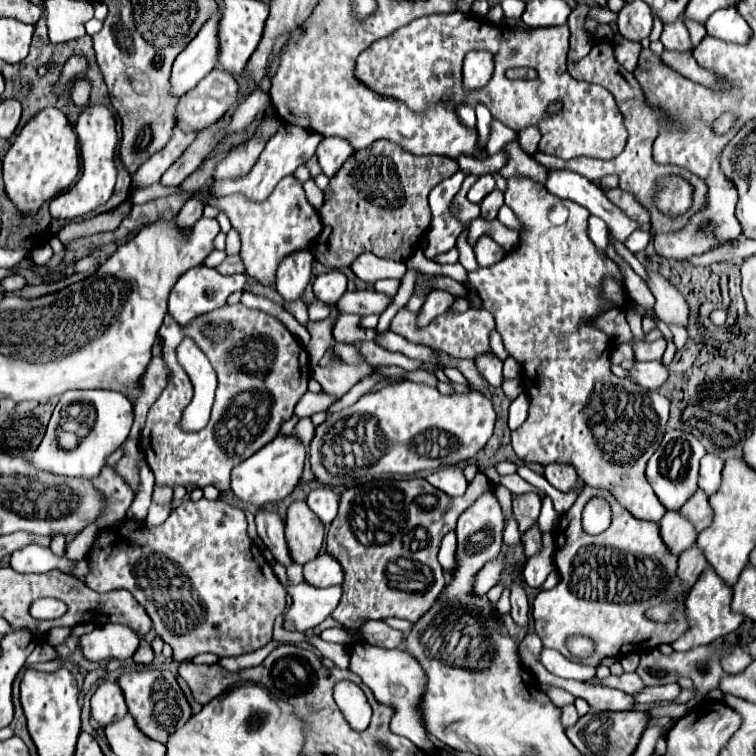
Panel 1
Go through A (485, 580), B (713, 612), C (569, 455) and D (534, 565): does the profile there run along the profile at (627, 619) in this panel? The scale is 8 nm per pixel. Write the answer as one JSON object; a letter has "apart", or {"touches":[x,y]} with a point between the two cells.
{"A":"apart","B":{"touches":[685,623]},"C":{"touches":[621,504]},"D":{"touches":[554,550]}}

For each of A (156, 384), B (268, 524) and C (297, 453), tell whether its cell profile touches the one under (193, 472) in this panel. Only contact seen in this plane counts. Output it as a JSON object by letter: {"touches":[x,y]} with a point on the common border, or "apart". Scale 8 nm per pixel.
{"A":{"touches":[157,396]},"B":"apart","C":{"touches":[248,457]}}

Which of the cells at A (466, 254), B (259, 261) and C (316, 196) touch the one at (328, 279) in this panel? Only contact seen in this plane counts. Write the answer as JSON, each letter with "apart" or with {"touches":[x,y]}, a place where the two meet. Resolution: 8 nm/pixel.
{"A":"apart","B":"apart","C":"apart"}

